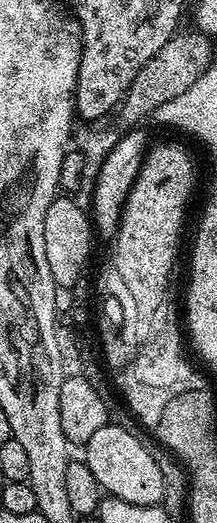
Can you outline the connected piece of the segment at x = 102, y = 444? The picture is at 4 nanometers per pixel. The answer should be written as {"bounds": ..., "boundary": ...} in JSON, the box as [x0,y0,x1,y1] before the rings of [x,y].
{"bounds":[82,424,163,506],"boundary":[[[104,424],[82,448],[82,459],[90,466],[90,474],[98,478],[101,489],[109,497],[130,502],[134,506],[159,505],[163,498],[163,478],[157,457],[139,440],[137,433],[121,426]]]}

